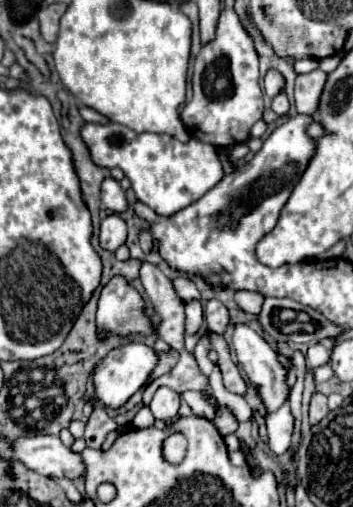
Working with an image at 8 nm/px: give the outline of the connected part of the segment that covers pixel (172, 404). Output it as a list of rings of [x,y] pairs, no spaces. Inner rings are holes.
[[[160,387],[154,397],[152,397],[152,403],[150,403],[150,409],[154,413],[156,419],[162,419],[162,421],[168,421],[172,419],[176,413],[178,413],[178,407],[180,407],[180,395],[168,387]]]

